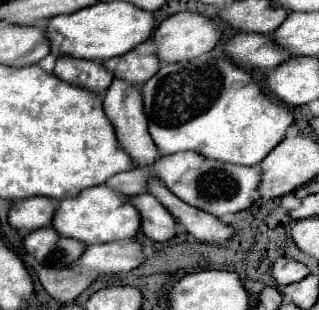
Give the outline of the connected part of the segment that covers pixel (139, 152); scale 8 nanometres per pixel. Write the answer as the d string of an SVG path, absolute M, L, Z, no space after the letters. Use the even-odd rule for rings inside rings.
M115 78L111 82L111 88L107 88L107 96L103 96L103 108L115 126L121 148L135 158L137 166L153 164L159 158L159 150L155 148L155 142L151 140L151 136L147 132L147 116L143 116L141 90L135 84L125 84L125 80Z

